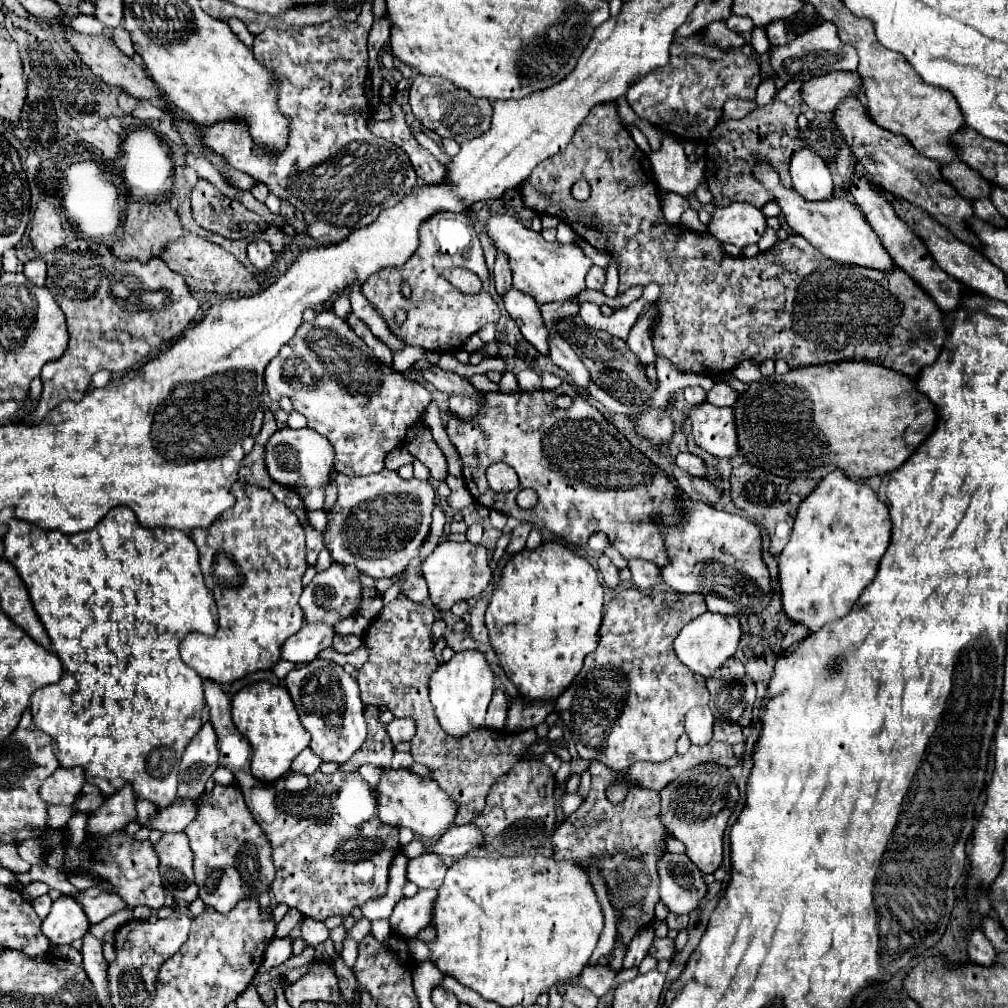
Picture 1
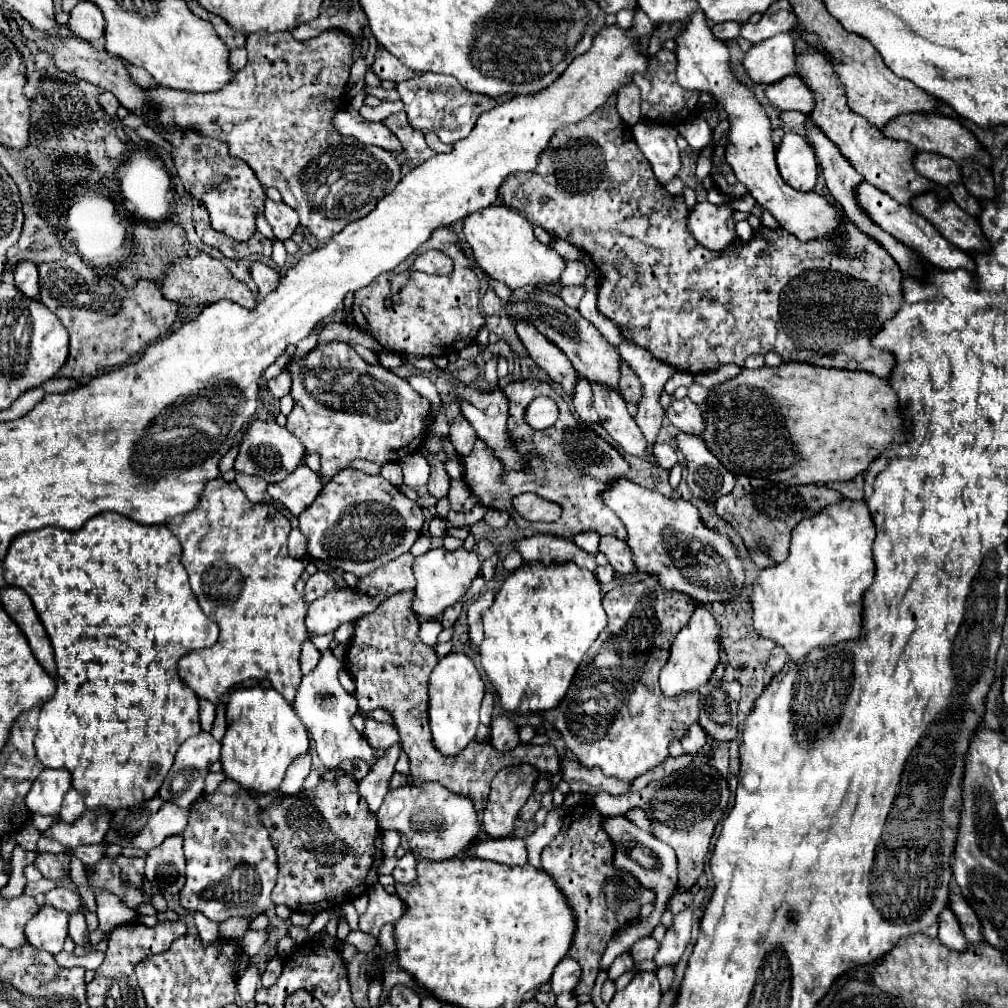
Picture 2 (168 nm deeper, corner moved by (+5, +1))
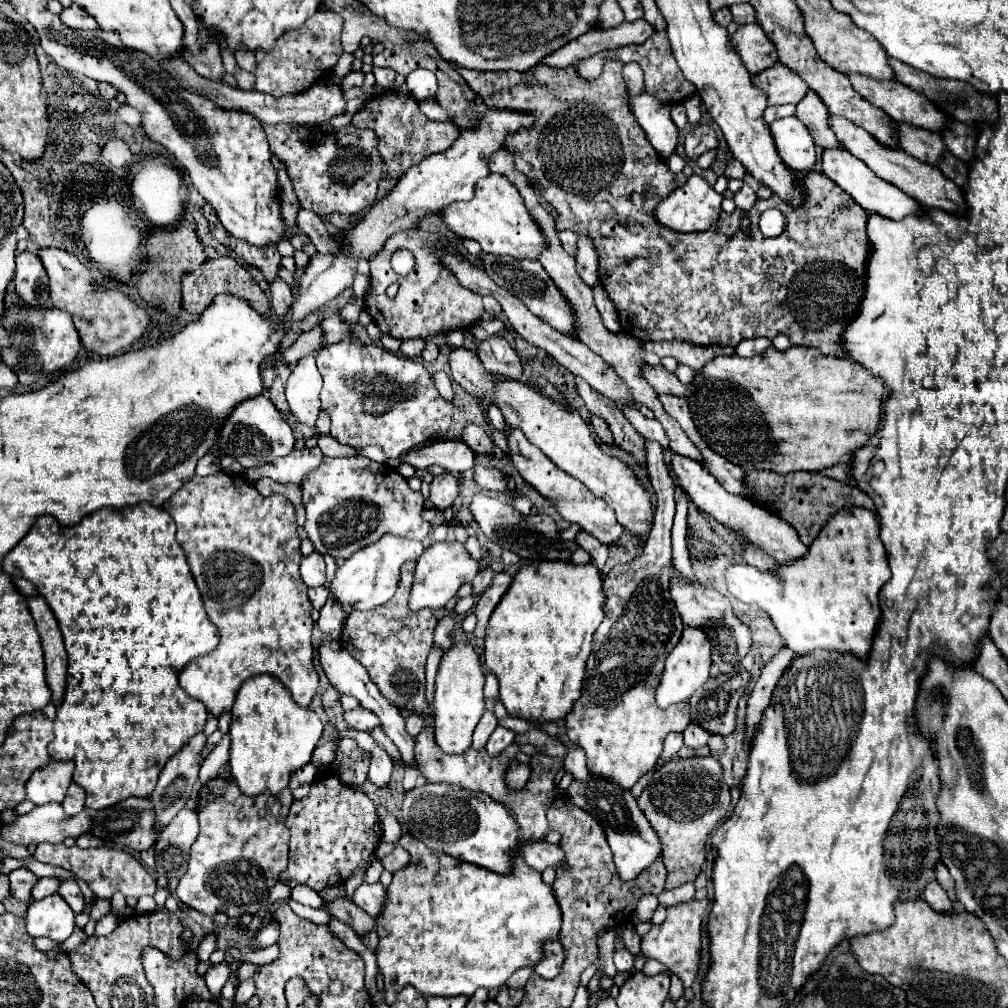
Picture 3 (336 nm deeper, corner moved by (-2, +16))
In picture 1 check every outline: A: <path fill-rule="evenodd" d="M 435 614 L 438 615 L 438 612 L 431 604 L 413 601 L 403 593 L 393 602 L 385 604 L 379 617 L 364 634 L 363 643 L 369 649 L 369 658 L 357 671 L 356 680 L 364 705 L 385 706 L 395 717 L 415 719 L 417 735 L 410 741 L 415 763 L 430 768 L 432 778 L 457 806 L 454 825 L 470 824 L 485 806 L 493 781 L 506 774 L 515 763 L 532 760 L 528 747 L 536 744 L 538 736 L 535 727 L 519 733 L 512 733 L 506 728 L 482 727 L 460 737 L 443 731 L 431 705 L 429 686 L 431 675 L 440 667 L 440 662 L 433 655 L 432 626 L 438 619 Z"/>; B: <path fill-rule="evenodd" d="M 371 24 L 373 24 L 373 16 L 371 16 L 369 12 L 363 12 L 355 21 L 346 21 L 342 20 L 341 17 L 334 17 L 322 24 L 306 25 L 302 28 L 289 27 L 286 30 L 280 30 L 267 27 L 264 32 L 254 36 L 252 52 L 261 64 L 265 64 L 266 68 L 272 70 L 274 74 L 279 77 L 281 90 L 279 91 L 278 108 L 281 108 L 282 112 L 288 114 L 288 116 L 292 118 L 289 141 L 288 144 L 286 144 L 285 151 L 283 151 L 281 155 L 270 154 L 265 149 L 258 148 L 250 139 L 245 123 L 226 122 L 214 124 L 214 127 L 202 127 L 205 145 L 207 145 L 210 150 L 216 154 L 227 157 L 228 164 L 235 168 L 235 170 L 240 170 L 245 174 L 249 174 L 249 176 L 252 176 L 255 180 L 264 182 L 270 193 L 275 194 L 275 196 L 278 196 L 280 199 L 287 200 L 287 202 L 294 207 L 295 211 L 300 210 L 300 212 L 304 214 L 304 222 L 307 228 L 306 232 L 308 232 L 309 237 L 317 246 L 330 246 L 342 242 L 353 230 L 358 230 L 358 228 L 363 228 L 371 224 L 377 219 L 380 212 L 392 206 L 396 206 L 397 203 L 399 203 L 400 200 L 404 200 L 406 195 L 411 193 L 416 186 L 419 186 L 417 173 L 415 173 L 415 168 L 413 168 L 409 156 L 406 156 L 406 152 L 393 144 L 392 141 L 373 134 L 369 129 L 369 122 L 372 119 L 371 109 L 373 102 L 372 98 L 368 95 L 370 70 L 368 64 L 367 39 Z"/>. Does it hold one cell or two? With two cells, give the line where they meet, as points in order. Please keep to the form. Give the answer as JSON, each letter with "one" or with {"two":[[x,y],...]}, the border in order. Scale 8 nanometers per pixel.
{"A":"one","B":"one"}

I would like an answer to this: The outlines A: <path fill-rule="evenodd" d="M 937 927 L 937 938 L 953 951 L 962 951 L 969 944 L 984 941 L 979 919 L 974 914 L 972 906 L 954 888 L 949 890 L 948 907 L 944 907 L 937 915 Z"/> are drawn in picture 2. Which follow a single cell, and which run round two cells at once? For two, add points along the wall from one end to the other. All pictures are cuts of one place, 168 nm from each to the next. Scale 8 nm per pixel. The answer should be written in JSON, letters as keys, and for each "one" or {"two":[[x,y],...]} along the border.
{"A":{"two":[[948,906],[955,916],[963,937],[969,943]]}}

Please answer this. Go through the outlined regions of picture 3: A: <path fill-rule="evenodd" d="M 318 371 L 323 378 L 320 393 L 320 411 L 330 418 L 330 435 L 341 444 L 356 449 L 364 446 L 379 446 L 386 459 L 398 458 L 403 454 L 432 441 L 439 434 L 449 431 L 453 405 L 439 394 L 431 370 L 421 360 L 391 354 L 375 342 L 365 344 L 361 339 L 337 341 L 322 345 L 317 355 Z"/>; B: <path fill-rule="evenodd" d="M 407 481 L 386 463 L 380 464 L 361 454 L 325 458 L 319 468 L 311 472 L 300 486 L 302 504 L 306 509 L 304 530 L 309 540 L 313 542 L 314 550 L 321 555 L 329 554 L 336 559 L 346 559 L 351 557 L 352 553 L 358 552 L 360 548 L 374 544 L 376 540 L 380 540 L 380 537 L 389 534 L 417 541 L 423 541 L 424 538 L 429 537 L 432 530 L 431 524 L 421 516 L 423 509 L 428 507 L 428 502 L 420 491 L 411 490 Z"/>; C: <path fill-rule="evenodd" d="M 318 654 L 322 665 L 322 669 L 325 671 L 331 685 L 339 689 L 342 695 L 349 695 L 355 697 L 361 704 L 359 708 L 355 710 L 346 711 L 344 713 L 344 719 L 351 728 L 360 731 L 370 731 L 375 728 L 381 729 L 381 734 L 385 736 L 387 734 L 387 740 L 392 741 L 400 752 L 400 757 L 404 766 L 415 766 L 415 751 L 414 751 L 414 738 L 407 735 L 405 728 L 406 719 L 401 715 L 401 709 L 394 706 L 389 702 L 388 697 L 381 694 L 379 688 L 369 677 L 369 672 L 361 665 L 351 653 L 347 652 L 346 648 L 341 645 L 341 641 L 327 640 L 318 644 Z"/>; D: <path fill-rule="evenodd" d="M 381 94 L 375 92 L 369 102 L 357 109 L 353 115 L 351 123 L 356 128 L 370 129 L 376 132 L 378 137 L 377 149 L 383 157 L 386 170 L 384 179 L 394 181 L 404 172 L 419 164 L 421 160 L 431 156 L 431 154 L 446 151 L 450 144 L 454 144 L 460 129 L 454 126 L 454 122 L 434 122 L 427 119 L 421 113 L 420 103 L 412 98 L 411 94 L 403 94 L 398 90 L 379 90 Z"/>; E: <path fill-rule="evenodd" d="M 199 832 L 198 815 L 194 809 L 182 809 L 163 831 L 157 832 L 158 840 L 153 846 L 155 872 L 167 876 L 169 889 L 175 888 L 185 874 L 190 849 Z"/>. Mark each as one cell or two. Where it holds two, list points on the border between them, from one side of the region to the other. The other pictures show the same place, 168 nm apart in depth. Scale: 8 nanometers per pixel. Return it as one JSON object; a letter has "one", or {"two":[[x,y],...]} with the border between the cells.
{"A":"one","B":"one","C":{"two":[[361,706],[372,711],[378,717],[381,729]]},"D":"one","E":"one"}

